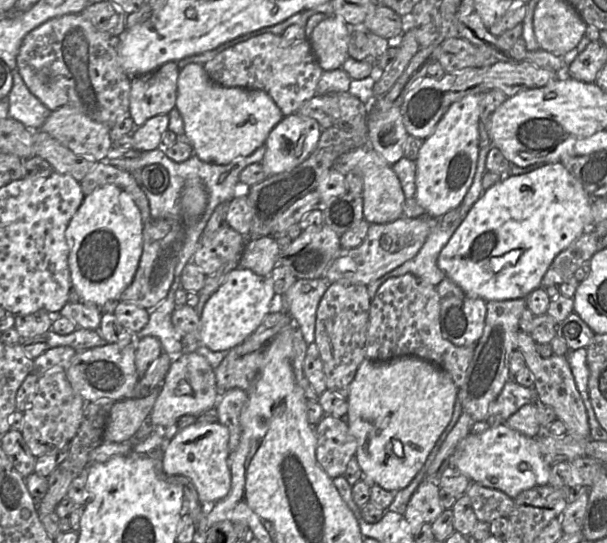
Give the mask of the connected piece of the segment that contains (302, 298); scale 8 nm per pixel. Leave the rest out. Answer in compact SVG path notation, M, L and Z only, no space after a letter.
M325 278L297 279L273 306L272 311L289 313L307 344L315 340L316 312L329 284Z

